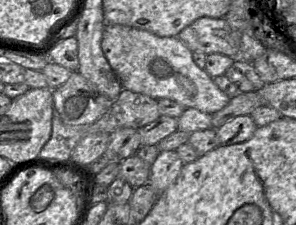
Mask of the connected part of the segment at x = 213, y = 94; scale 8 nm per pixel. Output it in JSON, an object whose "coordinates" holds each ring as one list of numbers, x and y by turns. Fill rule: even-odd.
{"coordinates":[[106,24,101,47,123,89,156,100,171,99,185,108,196,108,211,115,230,101,213,78,194,63,192,51,178,37,161,37,130,26]]}

